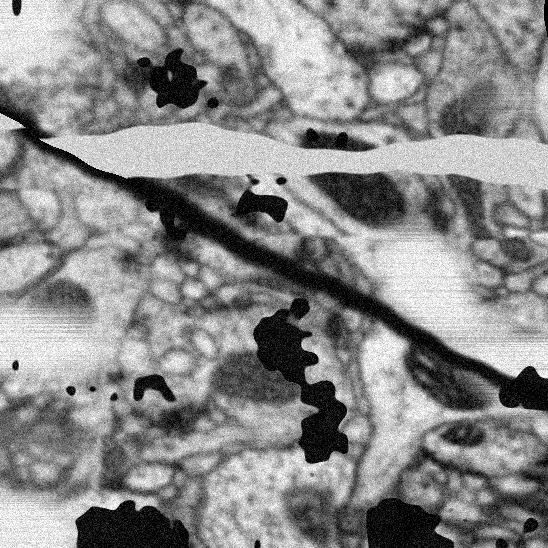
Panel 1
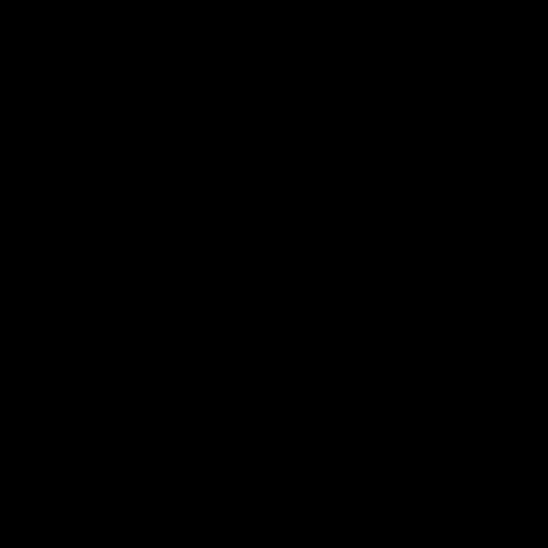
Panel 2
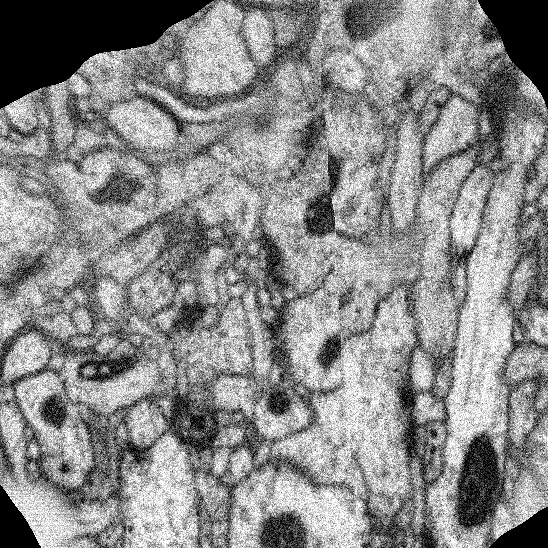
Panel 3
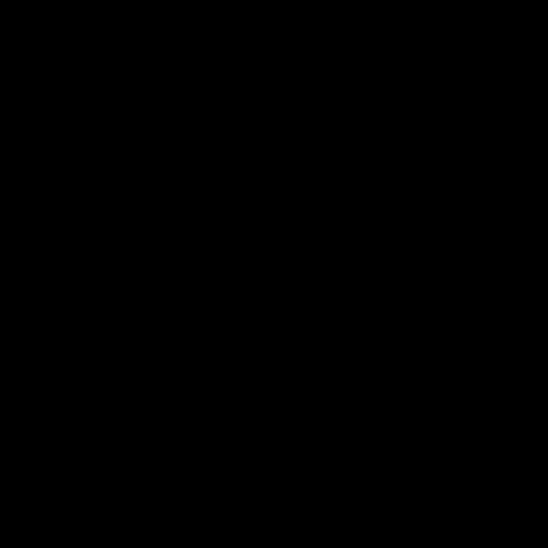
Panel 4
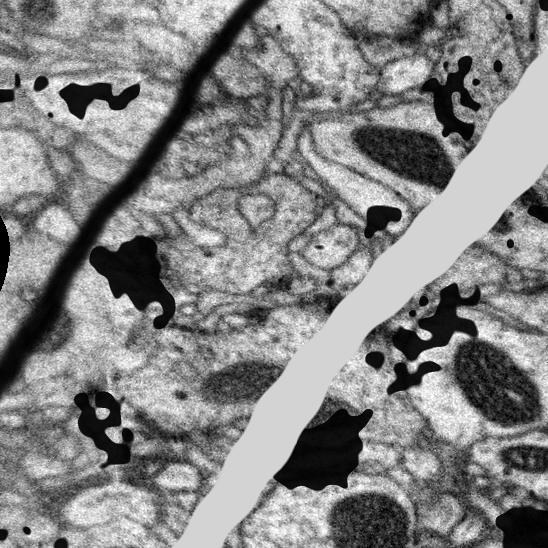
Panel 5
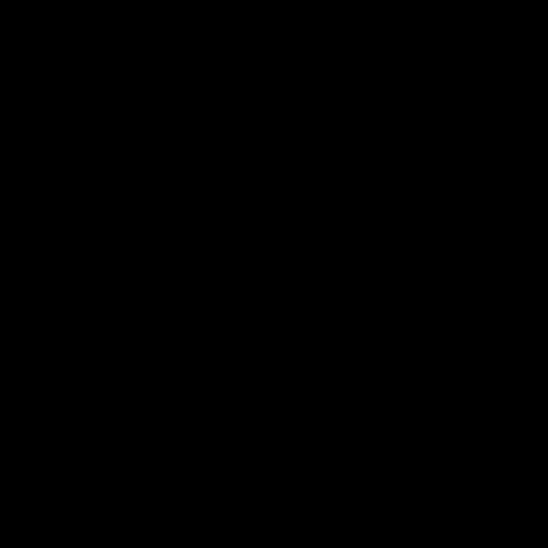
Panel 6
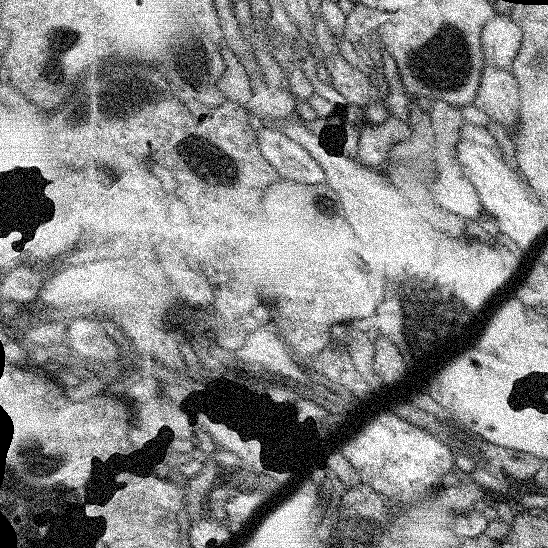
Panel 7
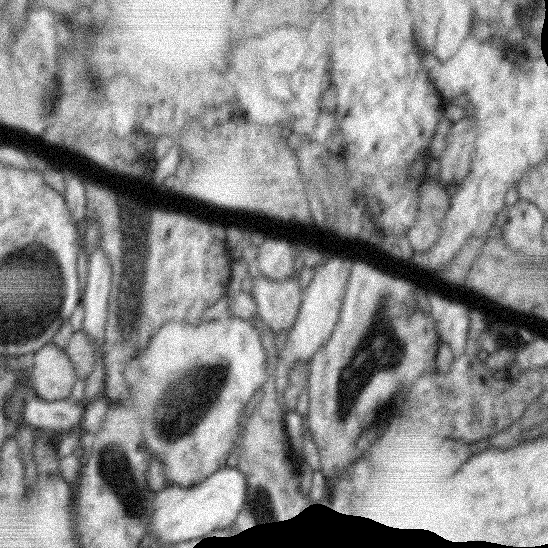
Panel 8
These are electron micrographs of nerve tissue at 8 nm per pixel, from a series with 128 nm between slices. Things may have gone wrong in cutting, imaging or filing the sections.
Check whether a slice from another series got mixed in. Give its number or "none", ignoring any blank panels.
none

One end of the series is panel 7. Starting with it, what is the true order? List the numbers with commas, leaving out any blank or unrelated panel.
7, 3, 1, 5, 8

